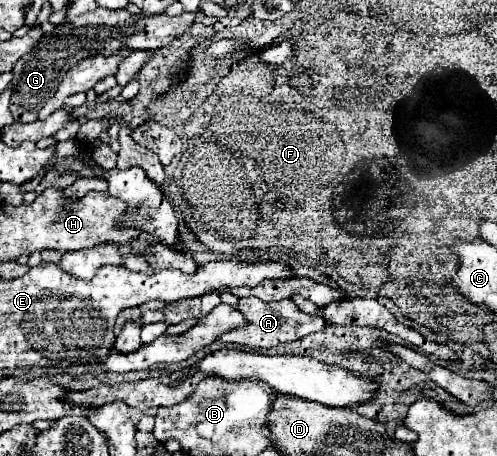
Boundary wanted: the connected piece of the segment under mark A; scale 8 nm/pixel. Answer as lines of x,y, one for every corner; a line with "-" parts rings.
248,297
248,299
240,299
238,301
238,311
246,317
248,325
222,334
219,337
221,341
238,343
238,345
244,345
244,347
264,347
264,349
270,349
270,347
276,347
280,343
302,339
304,335
310,335
310,333
320,331
324,327
324,319
320,315
306,315
306,313
302,313
292,299
282,299
282,301
266,303
266,301
260,301
256,297

